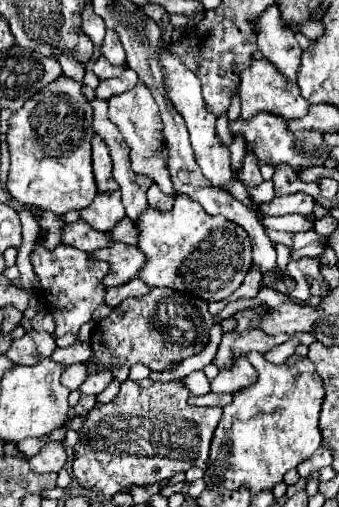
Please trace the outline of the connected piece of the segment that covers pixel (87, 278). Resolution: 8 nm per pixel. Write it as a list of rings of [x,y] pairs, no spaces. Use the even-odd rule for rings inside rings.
[[[39,234],[39,238],[35,240],[31,264],[39,282],[39,298],[53,316],[57,326],[55,336],[63,336],[67,332],[79,334],[79,328],[91,320],[93,312],[101,304],[105,304],[107,288],[103,286],[103,278],[109,272],[109,264],[103,260],[95,260],[91,258],[91,254],[69,244],[59,244],[53,250],[49,250],[45,248],[43,234]]]

